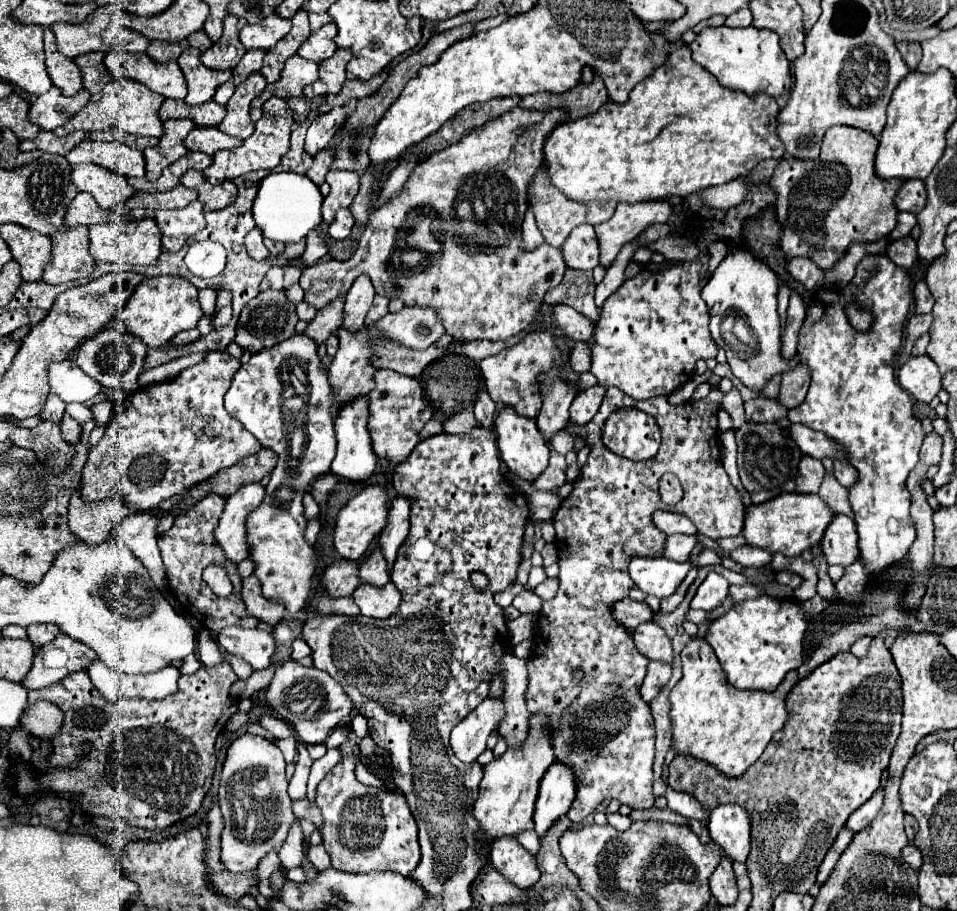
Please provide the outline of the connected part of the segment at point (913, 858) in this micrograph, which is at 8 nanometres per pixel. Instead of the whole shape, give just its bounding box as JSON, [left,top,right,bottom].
[902,845,922,869]

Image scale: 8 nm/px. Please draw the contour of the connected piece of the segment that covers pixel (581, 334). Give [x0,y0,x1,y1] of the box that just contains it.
[552,307,594,341]

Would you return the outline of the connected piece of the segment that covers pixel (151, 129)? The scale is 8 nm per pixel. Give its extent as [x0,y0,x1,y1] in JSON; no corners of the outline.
[104,79,164,137]

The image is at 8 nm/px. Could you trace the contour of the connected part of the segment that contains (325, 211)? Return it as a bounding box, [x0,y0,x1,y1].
[322,171,360,225]

